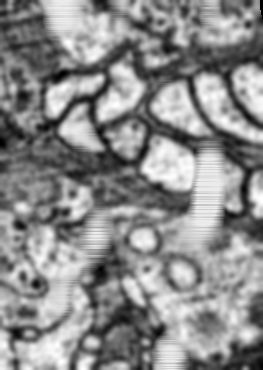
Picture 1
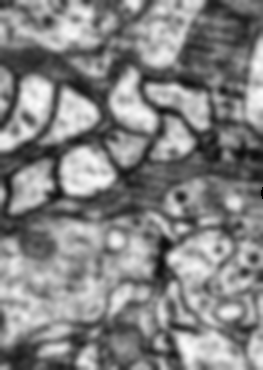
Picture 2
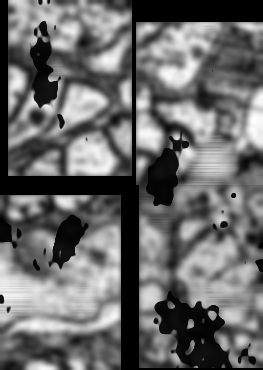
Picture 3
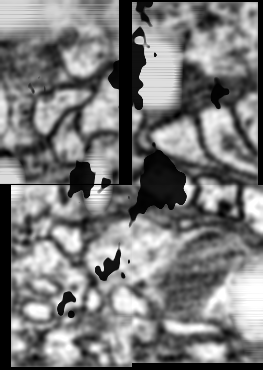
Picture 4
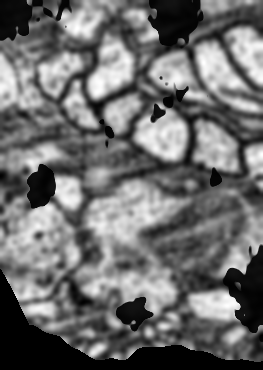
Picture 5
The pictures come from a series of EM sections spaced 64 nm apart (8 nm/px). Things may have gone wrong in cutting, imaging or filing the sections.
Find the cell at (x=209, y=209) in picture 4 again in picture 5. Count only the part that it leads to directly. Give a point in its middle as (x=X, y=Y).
(x=216, y=151)

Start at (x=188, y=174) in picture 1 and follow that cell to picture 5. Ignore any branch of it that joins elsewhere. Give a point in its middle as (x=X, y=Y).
(x=162, y=132)

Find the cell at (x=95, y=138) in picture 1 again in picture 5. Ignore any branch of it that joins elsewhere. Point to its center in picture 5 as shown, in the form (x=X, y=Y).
(x=76, y=106)

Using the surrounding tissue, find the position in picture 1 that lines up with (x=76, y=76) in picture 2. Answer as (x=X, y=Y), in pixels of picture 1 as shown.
(x=172, y=72)

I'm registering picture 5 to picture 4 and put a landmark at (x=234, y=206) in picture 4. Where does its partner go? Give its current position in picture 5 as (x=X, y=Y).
(x=239, y=164)

